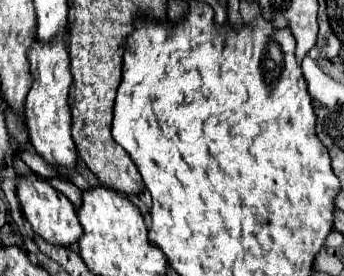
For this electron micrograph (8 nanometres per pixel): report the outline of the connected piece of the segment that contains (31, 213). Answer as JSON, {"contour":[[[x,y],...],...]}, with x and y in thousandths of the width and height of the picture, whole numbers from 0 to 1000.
{"contour":[[[87,627],[87,634],[64,634],[52,641],[52,663],[47,663],[47,699],[52,699],[52,721],[58,721],[58,743],[64,743],[64,772],[76,786],[76,801],[93,815],[93,830],[140,880],[163,880],[163,888],[180,888],[180,895],[198,895],[203,880],[221,880],[233,866],[233,851],[244,844],[233,808],[227,808],[227,786],[221,786],[221,750],[198,728],[192,707],[180,707],[174,692],[163,692],[134,649],[110,641],[105,627]]]}

